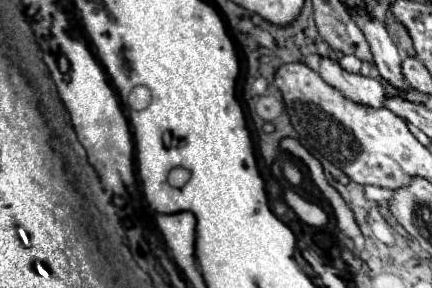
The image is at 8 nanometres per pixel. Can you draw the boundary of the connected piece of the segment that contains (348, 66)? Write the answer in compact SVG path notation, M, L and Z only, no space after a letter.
M343 56L343 58L339 60L339 66L341 66L345 72L349 72L349 74L357 74L359 68L361 68L361 60L355 58L355 56Z

